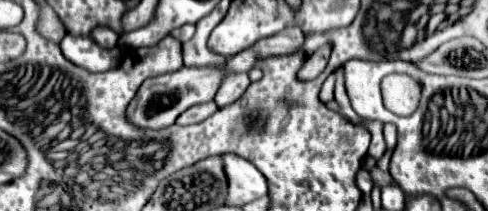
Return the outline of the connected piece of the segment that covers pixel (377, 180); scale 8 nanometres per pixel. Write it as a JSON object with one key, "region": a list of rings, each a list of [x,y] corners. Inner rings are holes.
{"region":[[[378,167],[370,169],[370,175],[372,175],[372,183],[378,185],[378,187],[382,187],[382,185],[398,185],[388,171],[380,171]]]}

